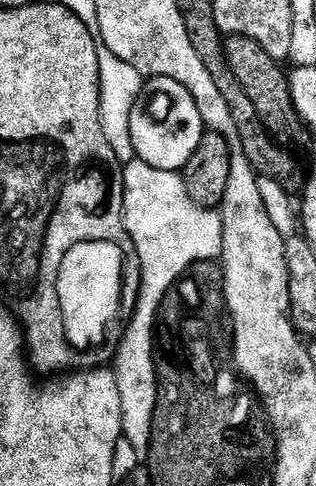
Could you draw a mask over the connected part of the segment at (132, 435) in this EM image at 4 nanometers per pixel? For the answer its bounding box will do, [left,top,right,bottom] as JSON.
[114,158,224,462]

